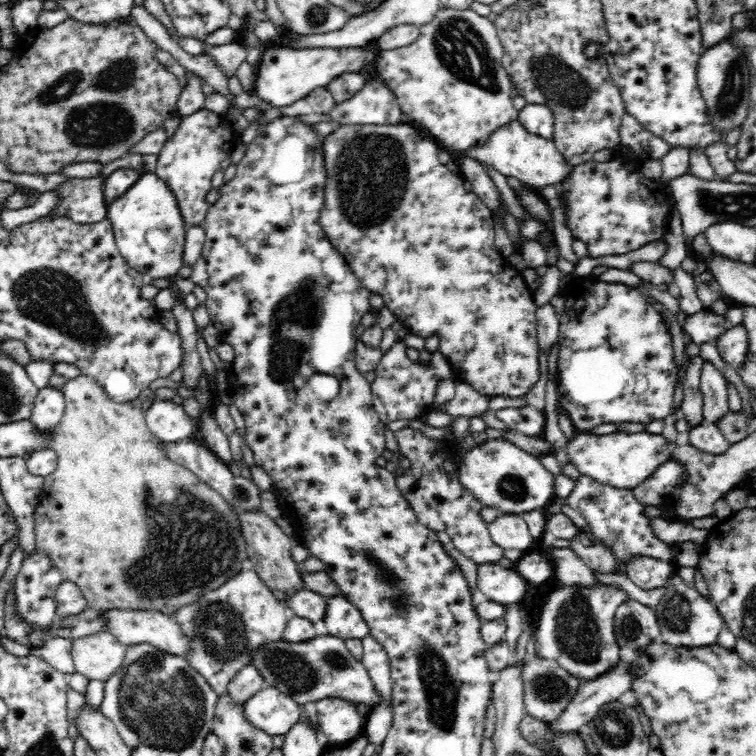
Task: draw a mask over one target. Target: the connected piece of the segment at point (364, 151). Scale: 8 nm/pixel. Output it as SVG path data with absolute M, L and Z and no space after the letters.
M409 121L387 125L335 125L334 130L323 137L323 140L321 150L326 184L319 225L331 245L343 255L362 284L372 293L382 296L384 306L396 315L407 332L424 339L438 336L439 352L451 363L458 380L470 384L479 394L490 398L497 396L522 398L540 376L536 318L539 306L534 302L532 292L527 288L519 271L510 268L507 259L496 248L496 229L491 210L474 191L466 190L464 181L452 175L446 165L438 159L438 154L442 150L437 144L438 141L422 136L416 128L410 126Z

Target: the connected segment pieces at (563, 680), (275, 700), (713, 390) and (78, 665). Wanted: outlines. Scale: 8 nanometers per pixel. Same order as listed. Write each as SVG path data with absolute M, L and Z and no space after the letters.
M535 657L522 668L522 681L524 681L524 706L530 715L552 723L562 716L562 712L568 708L570 702L576 698L582 678L576 677L570 671L562 668L555 660L544 660Z
M265 686L243 702L247 721L266 734L286 734L296 722L300 722L303 707L290 695L277 688Z
M703 360L701 370L701 392L703 393L704 415L706 423L716 424L728 412L727 380L720 372L720 368Z
M98 633L72 641L75 672L88 680L106 682L122 668L128 645L112 633Z

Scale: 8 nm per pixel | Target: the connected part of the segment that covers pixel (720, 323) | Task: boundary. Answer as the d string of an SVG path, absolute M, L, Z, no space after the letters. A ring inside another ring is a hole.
M710 309L688 316L686 322L686 329L692 336L693 342L699 345L717 343L724 332L733 328L725 314L714 313Z

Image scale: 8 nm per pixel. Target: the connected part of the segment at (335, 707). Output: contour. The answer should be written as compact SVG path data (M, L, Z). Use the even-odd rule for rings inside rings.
M343 698L317 700L316 714L320 730L329 738L330 745L345 745L364 731L366 717L360 715L355 703Z

